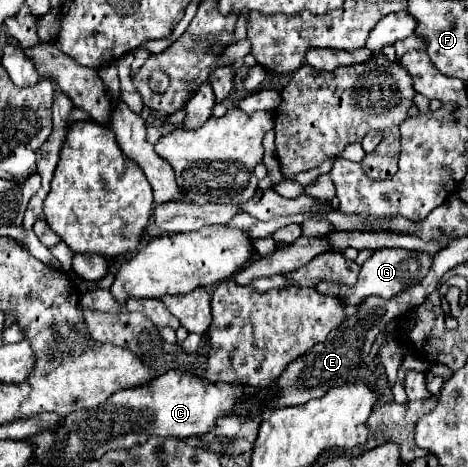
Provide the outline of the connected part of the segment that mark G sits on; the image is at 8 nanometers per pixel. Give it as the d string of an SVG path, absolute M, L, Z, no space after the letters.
M387 248L387 250L377 250L363 266L359 272L359 280L355 286L341 288L341 300L345 304L359 304L367 296L379 296L379 298L393 298L395 294L407 290L407 286L415 286L421 282L431 266L431 256L427 252L417 252L417 250L405 250L405 248Z

